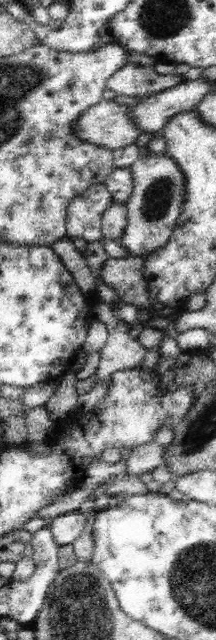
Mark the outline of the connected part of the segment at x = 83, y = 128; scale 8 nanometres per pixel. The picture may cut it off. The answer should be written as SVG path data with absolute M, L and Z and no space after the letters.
M104 99L101 103L84 109L72 121L72 133L80 141L110 151L135 144L142 131L131 125L127 119L127 111L128 106Z

